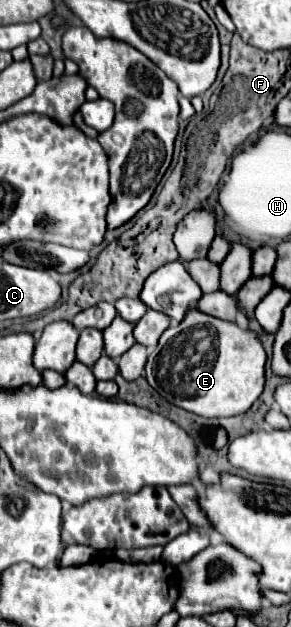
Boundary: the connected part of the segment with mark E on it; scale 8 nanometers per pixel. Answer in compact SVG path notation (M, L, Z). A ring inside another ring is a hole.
M189 308L185 318L177 326L169 326L161 334L157 348L149 354L145 376L149 384L171 404L203 418L223 418L223 416L237 416L247 412L251 404L261 396L265 386L265 362L267 362L267 352L257 332L249 328L243 330L235 322L213 318L197 308Z

